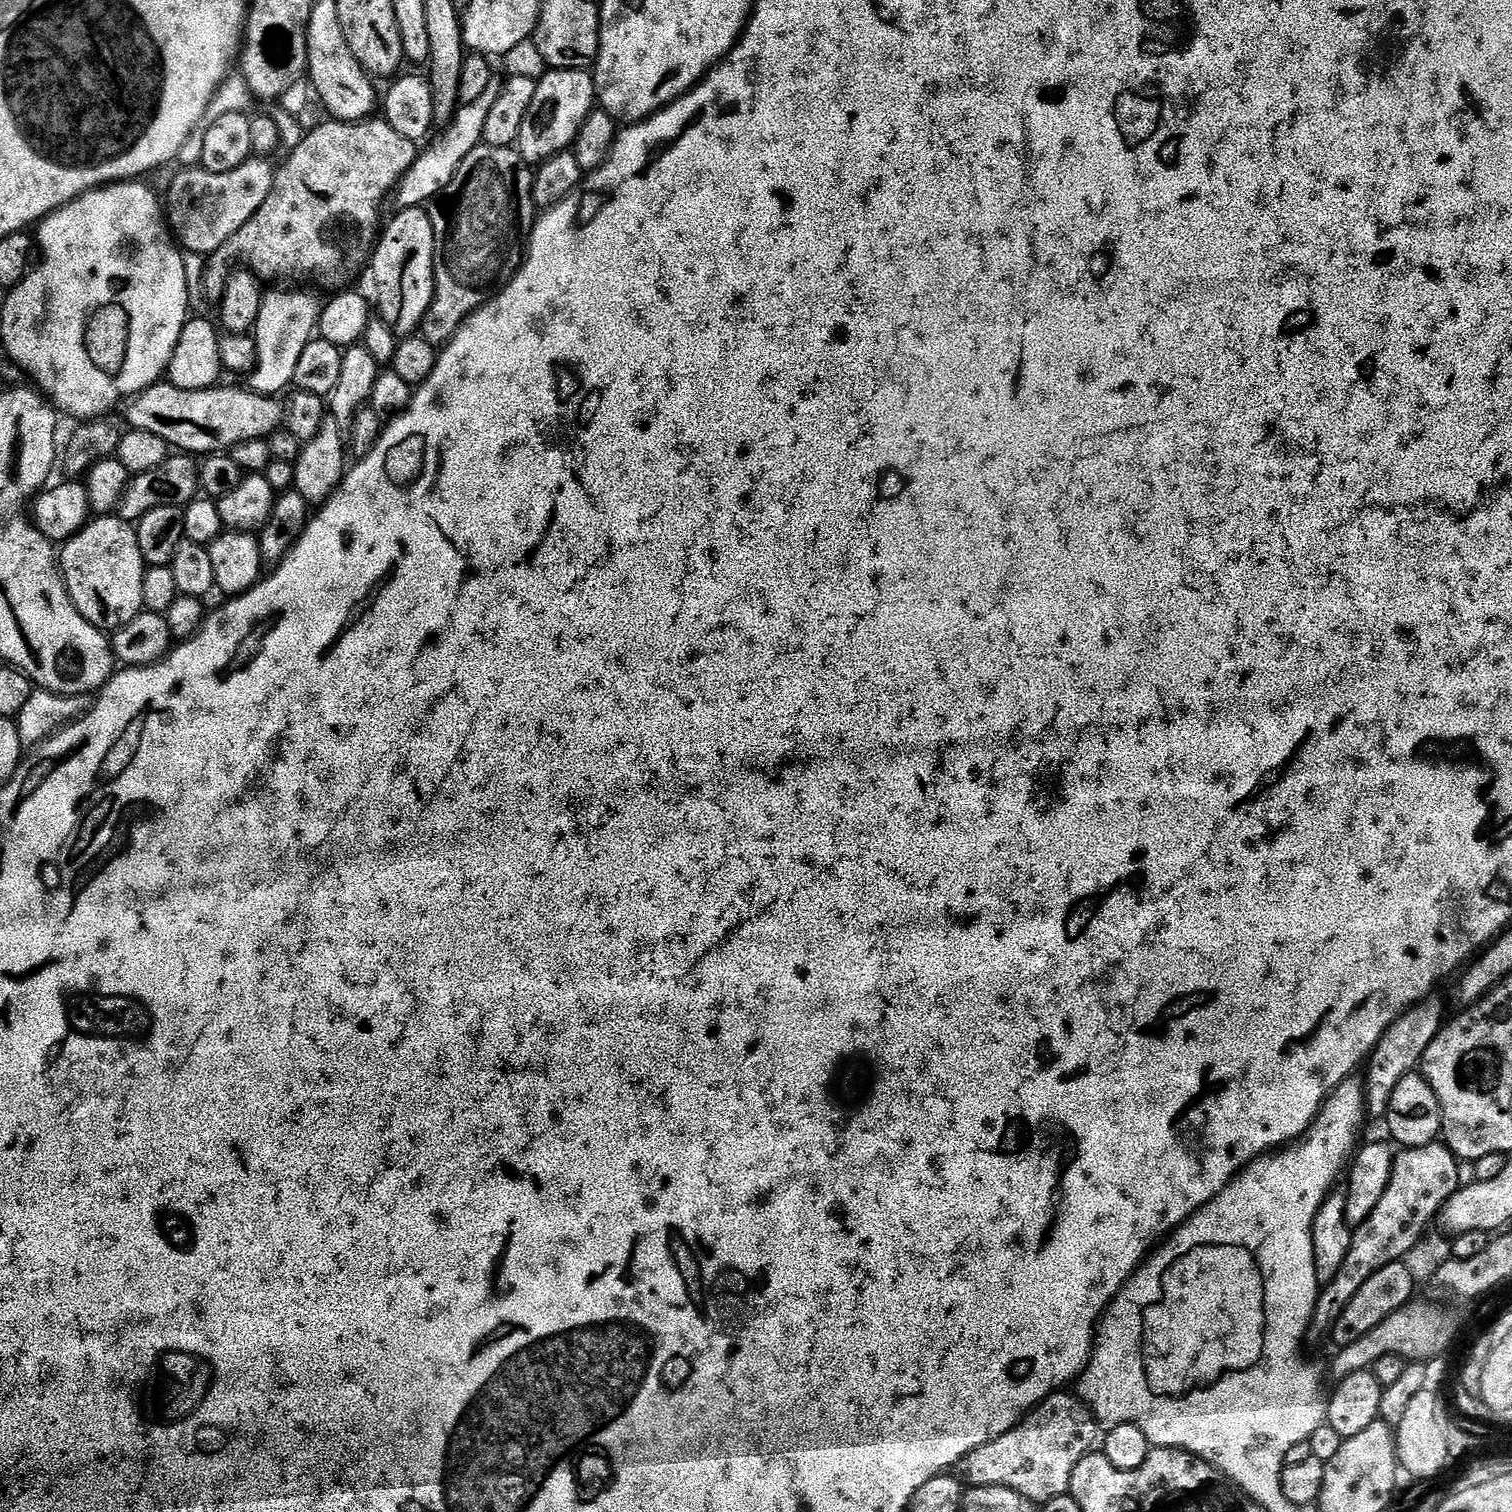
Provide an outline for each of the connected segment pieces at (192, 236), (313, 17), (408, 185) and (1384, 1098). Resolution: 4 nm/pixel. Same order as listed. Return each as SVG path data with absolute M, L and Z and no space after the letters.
M254 156L246 161L238 170L232 170L227 174L214 174L202 167L187 167L180 169L177 178L167 185L167 196L164 196L166 219L169 229L173 232L177 243L188 252L209 256L213 252L221 251L238 232L253 217L266 202L273 190L276 168L262 156Z
M319 11L310 14L310 22L308 23L308 69L307 79L310 81L311 87L318 95L319 103L328 109L332 118L337 120L347 120L355 122L358 120L367 120L373 115L372 112L378 108L378 92L376 96L376 88L373 77L365 72L364 67L358 62L358 58L354 58L354 50L350 50L350 42L346 42L346 34L342 34L342 30L338 26L332 28L320 28Z
M491 87L486 90L485 94L482 94L481 98L476 98L474 102L461 105L452 119L447 125L448 130L442 135L434 144L424 147L419 151L415 162L412 164L410 170L405 174L403 179L398 185L398 189L393 195L394 202L397 209L406 209L421 207L426 203L429 203L431 199L444 189L444 187L450 184L454 174L458 170L458 166L461 165L462 161L465 160L467 154L470 154L470 150L480 146L483 141L485 126L486 126L486 117L490 114L491 106L494 106L494 100L497 98L497 91Z
M1421 1002L1414 1008L1409 1008L1394 1021L1382 1034L1378 1046L1366 1061L1368 1077L1363 1077L1364 1085L1363 1107L1367 1115L1383 1117L1388 1111L1390 1094L1394 1094L1394 1086L1402 1082L1402 1078L1413 1075L1419 1069L1420 1060L1426 1054L1426 1046L1434 1042L1434 1038L1442 1027L1440 1008L1432 1002Z

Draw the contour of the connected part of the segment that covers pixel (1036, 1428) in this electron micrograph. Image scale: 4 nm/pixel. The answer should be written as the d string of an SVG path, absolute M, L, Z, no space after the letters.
M1061 1390L1052 1396L1047 1396L1009 1432L994 1438L994 1442L986 1442L986 1446L978 1446L978 1450L965 1456L962 1461L965 1476L963 1479L973 1488L978 1486L1006 1486L1010 1490L1018 1490L1018 1494L1030 1498L1033 1504L1037 1506L1042 1506L1059 1496L1069 1495L1070 1474L1074 1474L1074 1466L1078 1466L1078 1462L1082 1462L1082 1458L1093 1451L1098 1444L1098 1436L1096 1440L1096 1428L1098 1429L1096 1417L1092 1415L1091 1408L1080 1399L1079 1395L1072 1393L1071 1396L1070 1393L1071 1391Z

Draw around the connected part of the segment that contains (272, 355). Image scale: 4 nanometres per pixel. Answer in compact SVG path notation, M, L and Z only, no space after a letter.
M272 292L263 297L254 327L256 366L247 377L247 387L262 396L275 397L295 378L299 358L318 332L322 300L312 292Z

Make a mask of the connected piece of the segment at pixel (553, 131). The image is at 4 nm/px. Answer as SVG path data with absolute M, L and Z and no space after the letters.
M562 68L546 71L536 81L534 102L530 102L530 110L526 114L526 122L522 122L522 130L520 131L518 141L518 151L521 158L529 166L536 166L548 160L551 156L556 156L560 152L569 151L576 141L580 127L583 126L584 120L591 115L596 103L596 81L591 71L578 68Z

